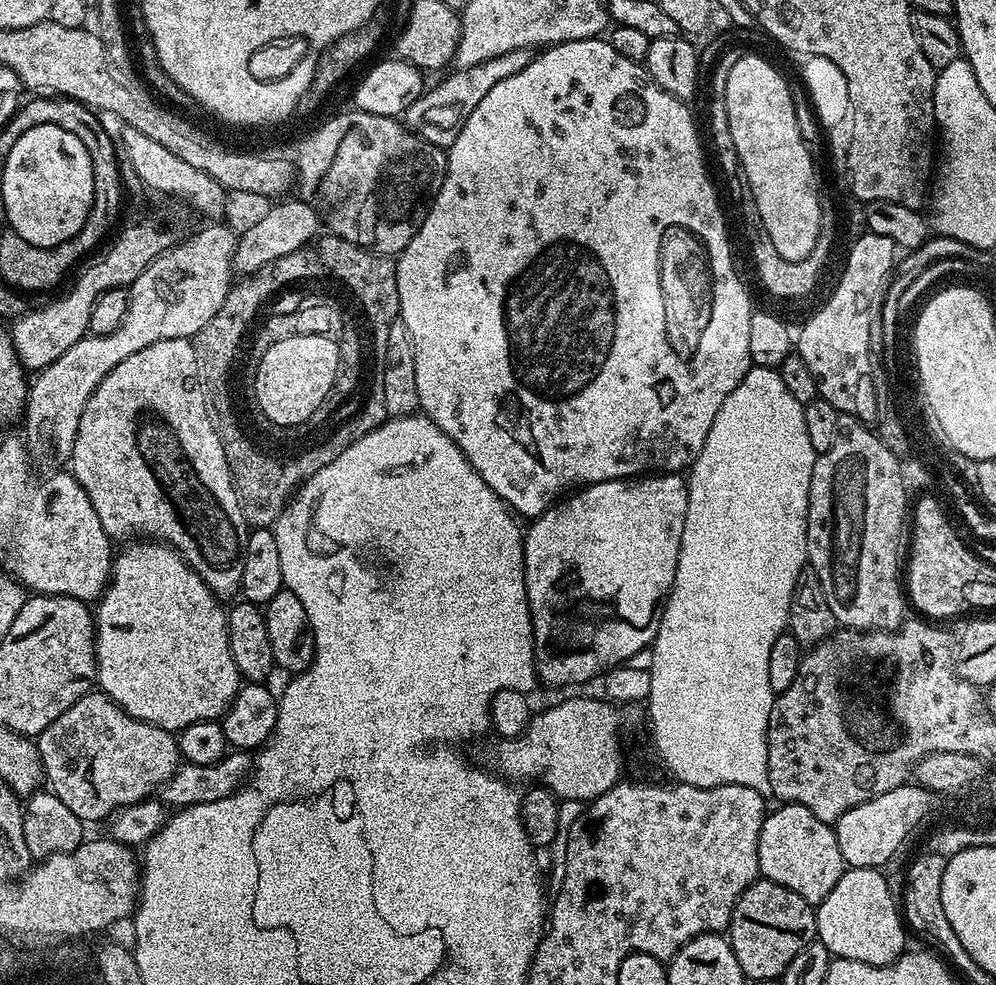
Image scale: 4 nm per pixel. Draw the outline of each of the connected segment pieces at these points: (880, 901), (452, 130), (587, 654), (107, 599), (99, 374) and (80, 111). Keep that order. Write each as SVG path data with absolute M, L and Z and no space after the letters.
M848 868L842 874L842 878L838 878L838 886L834 886L834 890L830 890L830 894L826 894L824 901L816 908L817 937L833 957L866 962L870 966L886 966L904 955L906 924L902 919L897 897L896 900L892 897L892 892L888 889L888 880L882 873L880 868Z
M519 48L510 50L506 54L498 54L498 58L478 62L478 66L456 68L441 84L436 84L433 88L431 85L424 95L419 96L406 109L402 117L403 123L426 142L445 150L451 148L466 118L470 118L474 106L478 106L478 102L482 102L482 98L486 98L486 94L490 94L490 90L494 90L494 86L498 86L502 78L510 78L510 74L518 74L518 70L526 70L526 66L530 66L533 55L532 48Z
M645 474L627 480L607 480L581 487L535 517L524 532L524 577L526 594L532 615L532 647L536 657L536 674L548 684L584 684L601 675L605 670L631 661L644 647L656 639L656 631L662 622L664 603L672 593L674 574L678 566L678 554L682 546L682 530L686 526L688 509L688 485L680 474Z
M144 538L132 542L129 548L115 553L112 561L112 579L104 589L94 608L94 623L96 626L96 678L99 691L114 701L122 710L126 710L135 720L145 720L162 730L179 734L183 728L199 720L220 720L232 704L236 691L242 687L242 677L238 666L234 666L234 654L230 654L228 641L228 618L225 605L218 599L216 593L208 589L206 582L185 562L184 557L170 544L153 542Z
M212 222L209 228L197 231L188 237L184 243L179 244L176 248L171 248L169 252L163 252L154 262L150 262L150 266L146 266L146 270L142 270L142 274L138 274L138 278L130 285L128 293L128 309L126 310L126 318L122 318L122 326L118 326L118 330L114 330L114 334L106 334L105 336L94 336L86 334L78 342L74 342L74 346L70 346L70 350L66 350L66 354L62 354L62 358L58 358L54 362L50 362L50 366L39 369L31 377L28 386L28 400L24 404L22 413L22 425L24 424L23 439L28 446L28 454L33 461L44 464L56 464L52 466L64 466L71 461L72 451L74 450L74 438L78 438L78 422L82 422L82 410L86 410L86 402L90 402L90 398L94 394L94 390L102 382L102 378L106 378L106 374L110 374L110 370L114 370L114 366L118 366L118 362L122 362L126 358L130 358L130 354L138 354L138 350L146 350L146 346L150 346L154 342L162 342L163 340L188 340L198 334L198 330L202 330L202 326L206 322L210 322L210 318L214 318L214 314L218 314L218 310L222 310L222 302L230 299L230 293L234 283L234 265L232 259L236 253L237 233L232 233L226 225L220 224L224 222Z
M36 94L31 97L13 116L8 116L6 123L12 128L12 134L16 134L17 138L22 138L22 134L26 134L26 130L30 130L39 124L56 124L62 130L70 130L70 134L74 134L74 138L78 138L82 142L82 146L86 146L86 150L90 154L90 162L94 169L94 184L116 184L117 180L122 178L120 164L116 161L116 152L118 156L118 148L112 145L112 136L104 129L104 124L99 120L101 117L95 111L88 108L81 100L71 100L69 96L58 96L55 94Z

